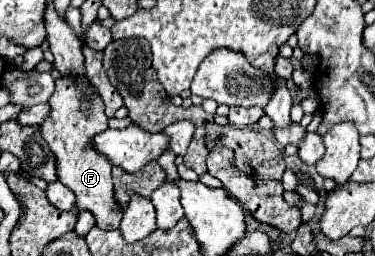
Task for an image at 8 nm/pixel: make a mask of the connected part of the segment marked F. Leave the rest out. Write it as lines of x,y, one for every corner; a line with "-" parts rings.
69,77
57,79
55,85
57,85
55,93
49,99
51,115
41,125
41,133
57,159
57,177
65,187
69,187
75,193
75,197
77,197
75,211
93,213
97,227
101,227
101,229
119,229
123,209
115,201
115,191
113,191
113,183
111,183
111,163
89,147
89,141
93,139
93,135
107,129
109,119
105,115
103,101
99,97
95,97
91,111
85,117
85,113
81,113
81,109
79,109
83,89
77,83
73,83
73,79
69,79

